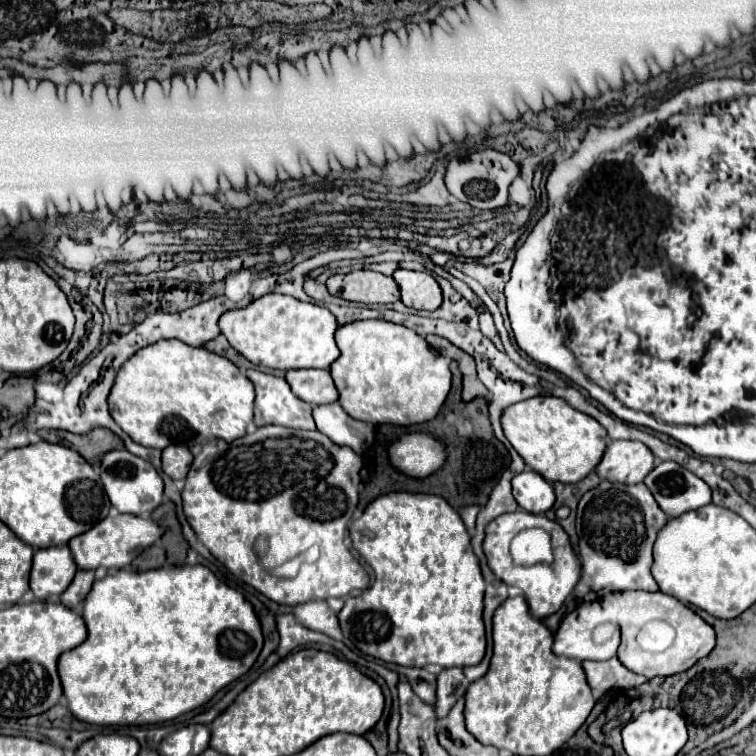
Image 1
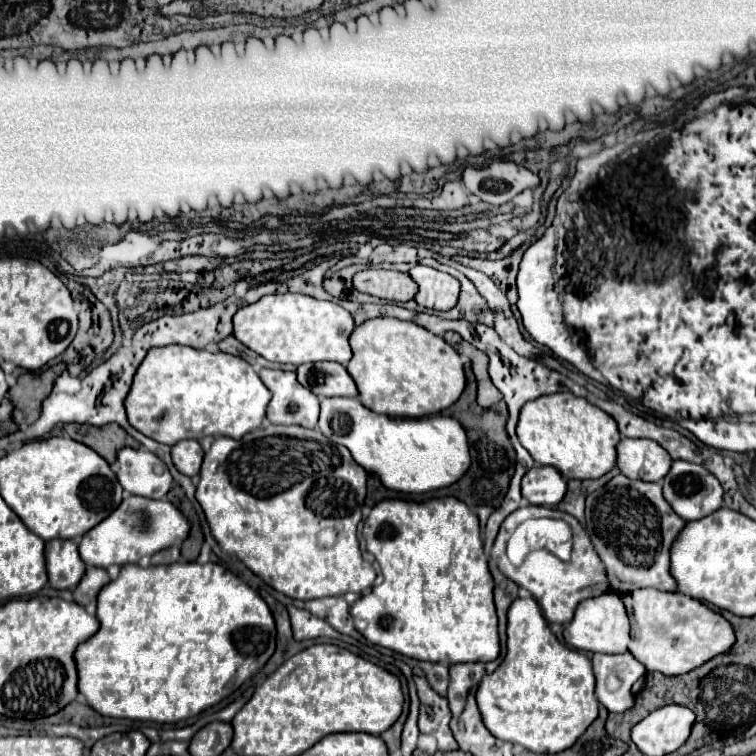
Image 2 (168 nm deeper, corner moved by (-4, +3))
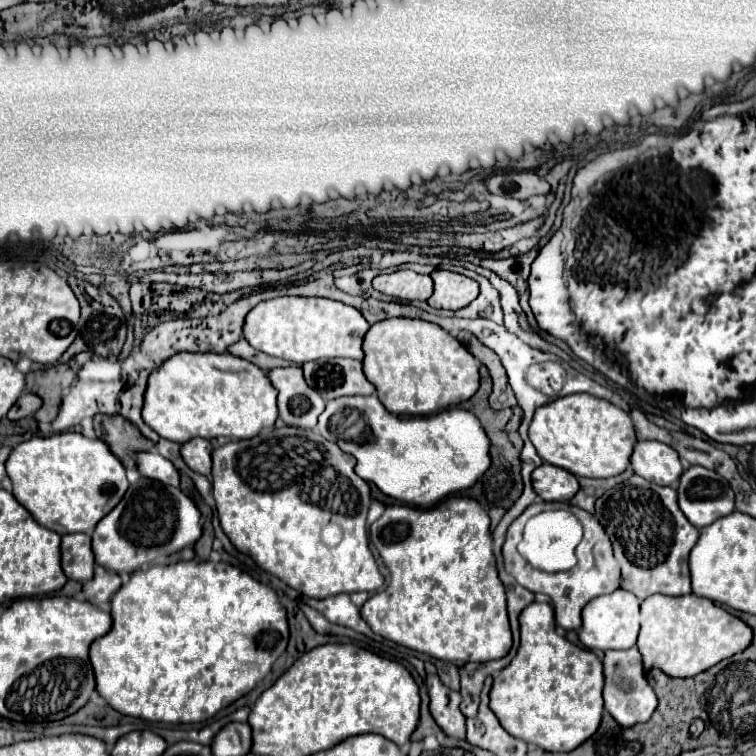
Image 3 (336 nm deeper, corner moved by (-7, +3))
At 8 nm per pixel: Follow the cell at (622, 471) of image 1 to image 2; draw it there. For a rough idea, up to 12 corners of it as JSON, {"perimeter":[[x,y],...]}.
{"perimeter":[[623,438],[617,468],[659,482],[671,458],[653,440]]}

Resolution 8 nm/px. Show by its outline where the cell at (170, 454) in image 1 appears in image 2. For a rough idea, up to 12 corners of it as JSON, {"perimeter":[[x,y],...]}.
{"perimeter":[[181,440],[171,458],[181,474],[197,476],[203,450],[197,440]]}

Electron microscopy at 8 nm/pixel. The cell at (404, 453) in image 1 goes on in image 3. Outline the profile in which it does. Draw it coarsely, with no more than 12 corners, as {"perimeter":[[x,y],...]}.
{"perimeter":[[326,404],[318,432],[386,496],[430,508],[490,468],[462,408]]}

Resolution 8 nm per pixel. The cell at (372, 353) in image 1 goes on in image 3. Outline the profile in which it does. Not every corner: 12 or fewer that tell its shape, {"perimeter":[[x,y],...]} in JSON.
{"perimeter":[[376,322],[364,374],[392,414],[472,398],[476,358],[446,330]]}

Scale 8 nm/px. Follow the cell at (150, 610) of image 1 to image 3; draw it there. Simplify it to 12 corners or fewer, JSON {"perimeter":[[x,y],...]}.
{"perimeter":[[150,566],[112,596],[96,690],[196,724],[288,646],[270,586]]}

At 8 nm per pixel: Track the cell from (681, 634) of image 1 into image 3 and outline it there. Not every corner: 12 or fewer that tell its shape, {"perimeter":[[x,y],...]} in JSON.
{"perimeter":[[708,598],[640,604],[644,668],[696,676],[752,644]]}

